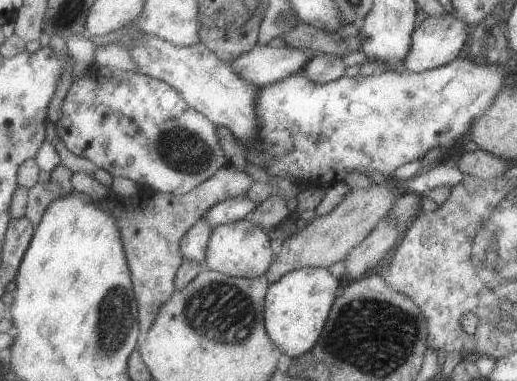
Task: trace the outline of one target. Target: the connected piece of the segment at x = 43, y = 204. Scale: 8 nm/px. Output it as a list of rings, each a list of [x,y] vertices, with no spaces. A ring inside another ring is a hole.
[[[47,182],[38,183],[28,190],[29,198],[25,216],[27,216],[36,226],[41,223],[45,212],[55,200],[70,194],[65,183]]]

